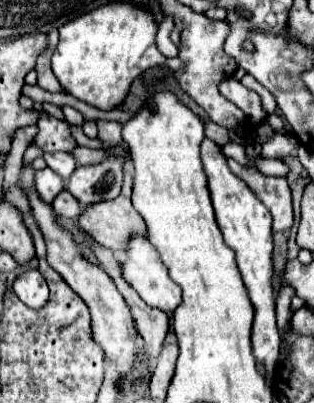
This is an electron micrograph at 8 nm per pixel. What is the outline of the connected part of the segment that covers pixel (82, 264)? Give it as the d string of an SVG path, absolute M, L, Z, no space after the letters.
M23 165L21 167L21 175L19 175L19 185L23 189L23 193L27 195L27 201L29 201L29 209L31 209L31 215L39 227L39 231L43 233L45 237L45 243L47 243L47 263L71 285L71 289L87 303L89 311L91 311L91 327L93 327L93 339L101 345L101 349L105 351L107 357L111 357L117 365L117 371L121 377L125 377L127 373L131 373L131 363L135 359L135 337L137 337L137 329L135 329L135 323L133 323L133 315L131 315L131 309L127 307L125 299L121 297L121 293L117 291L113 279L103 271L99 269L97 265L89 263L77 243L73 241L71 233L65 231L59 223L57 223L57 215L53 211L53 207L49 203L45 203L39 193L35 191L35 183L33 183L33 177L35 177L35 169L31 165Z

